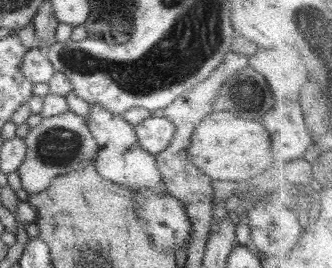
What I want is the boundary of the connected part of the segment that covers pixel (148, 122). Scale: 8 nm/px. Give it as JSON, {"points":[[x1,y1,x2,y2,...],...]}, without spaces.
{"points":[[151,115,134,127,139,145,152,155,159,154,169,146,175,136,175,125,164,116]]}

